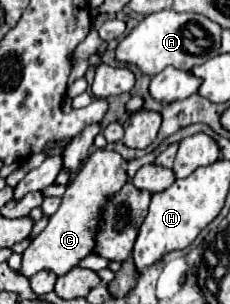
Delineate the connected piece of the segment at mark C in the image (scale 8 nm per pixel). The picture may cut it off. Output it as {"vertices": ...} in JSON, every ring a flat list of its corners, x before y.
{"vertices":[[96,150,88,156,86,164,78,170,76,178,66,188,56,214,50,216,48,220,48,226,24,250,22,266,20,266,22,276,32,278,40,270,48,270,48,272,54,272,56,276,64,276,84,256,92,254,94,232,100,222,100,210,108,200,108,196,118,192,128,180,126,170,122,168,122,162,124,160,118,152,108,152,108,150]]}

